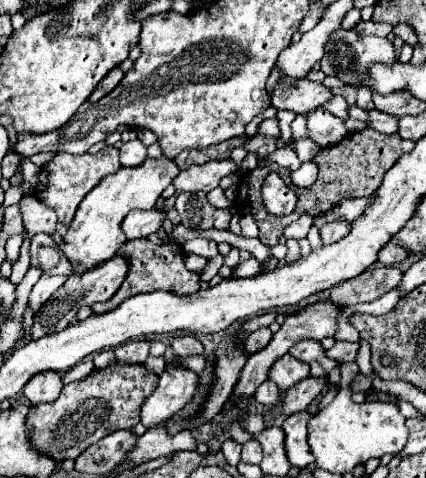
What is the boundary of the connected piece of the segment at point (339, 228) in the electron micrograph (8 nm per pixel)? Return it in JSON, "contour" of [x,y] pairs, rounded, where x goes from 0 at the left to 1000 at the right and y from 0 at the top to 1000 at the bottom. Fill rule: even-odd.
{"contour":[[[784,460],[784,464],[761,469],[751,481],[756,506],[789,506],[789,502],[808,498],[817,490],[817,477],[822,477],[817,460]]]}

